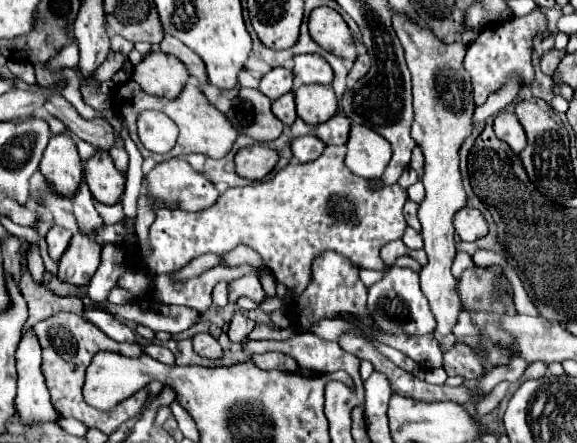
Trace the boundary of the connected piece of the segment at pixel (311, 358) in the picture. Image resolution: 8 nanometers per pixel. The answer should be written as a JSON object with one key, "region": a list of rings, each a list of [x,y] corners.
{"region":[[[304,332],[304,334],[294,334],[290,340],[246,340],[244,342],[244,352],[248,356],[254,356],[254,354],[264,354],[264,352],[282,352],[282,354],[288,354],[292,356],[300,368],[310,368],[314,372],[320,372],[320,374],[328,374],[328,372],[336,372],[336,370],[344,370],[350,374],[350,378],[354,380],[354,386],[356,386],[356,394],[358,394],[358,406],[364,404],[364,388],[362,388],[362,380],[360,380],[360,360],[354,356],[354,354],[348,354],[344,352],[336,342],[330,342],[330,340],[322,340],[310,332]]]}

